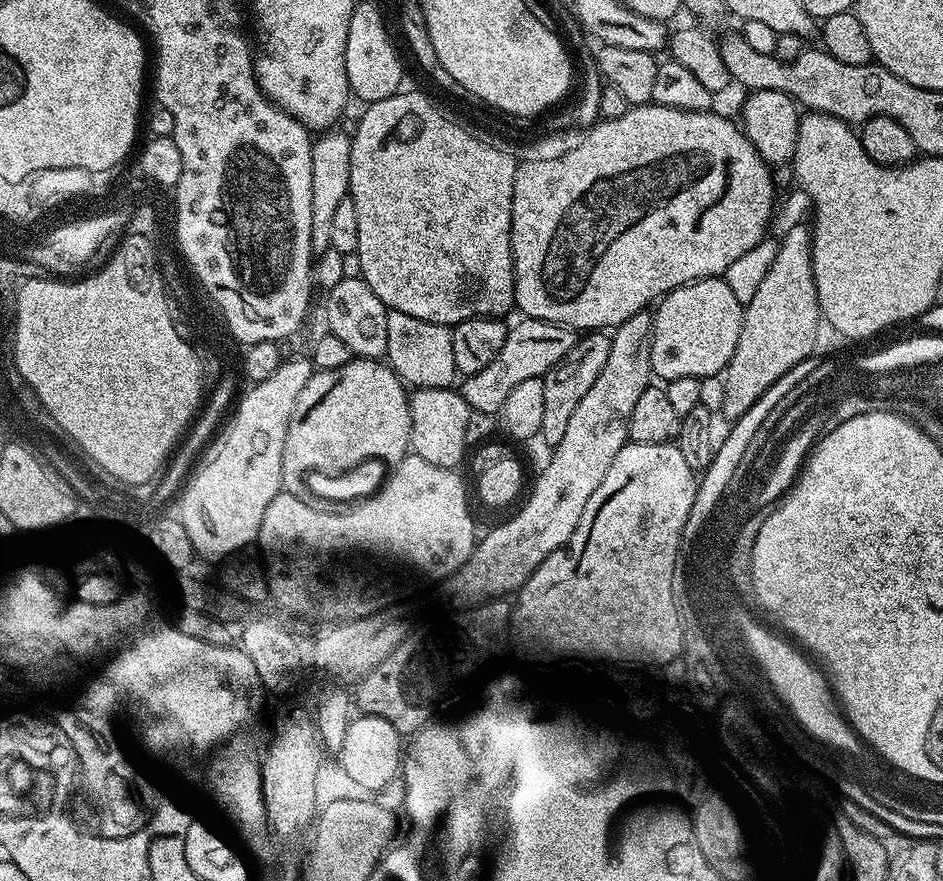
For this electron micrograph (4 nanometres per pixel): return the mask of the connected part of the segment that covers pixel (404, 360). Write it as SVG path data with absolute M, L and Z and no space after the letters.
M389 311L386 329L387 363L405 385L419 388L451 388L457 383L454 342L449 325L426 322L422 318L414 318L414 314Z

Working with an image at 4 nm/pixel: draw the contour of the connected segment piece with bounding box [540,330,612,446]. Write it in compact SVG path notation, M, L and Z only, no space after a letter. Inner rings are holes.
M588 330L577 339L576 345L557 364L542 377L544 389L546 390L546 414L542 414L542 426L540 432L549 440L549 445L554 446L566 434L566 426L570 423L570 417L574 414L574 409L578 407L578 402L594 386L598 373L602 366L606 366L606 357L610 354L612 345L611 335L604 330Z

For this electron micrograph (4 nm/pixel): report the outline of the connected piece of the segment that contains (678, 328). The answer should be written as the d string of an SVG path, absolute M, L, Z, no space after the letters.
M722 278L696 280L693 284L683 284L673 292L667 293L655 305L652 317L652 375L664 382L674 378L690 378L691 376L719 376L727 369L730 358L738 346L738 338L742 334L745 305L734 298L734 290Z

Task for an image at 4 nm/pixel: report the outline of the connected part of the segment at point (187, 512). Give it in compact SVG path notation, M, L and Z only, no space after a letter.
M307 355L296 356L293 360L285 359L278 366L278 370L270 374L270 378L255 381L249 387L252 389L244 397L243 395L239 397L234 411L227 417L228 429L224 428L204 448L194 471L187 477L182 495L179 497L179 500L181 499L179 511L182 513L186 530L190 530L193 549L200 551L201 548L212 556L228 556L231 552L238 551L243 544L248 544L251 540L255 541L259 537L262 514L266 506L274 502L274 498L285 483L282 450L286 442L290 414L294 410L294 402L298 402L298 394L302 394L302 386L306 386L313 371L314 365Z

